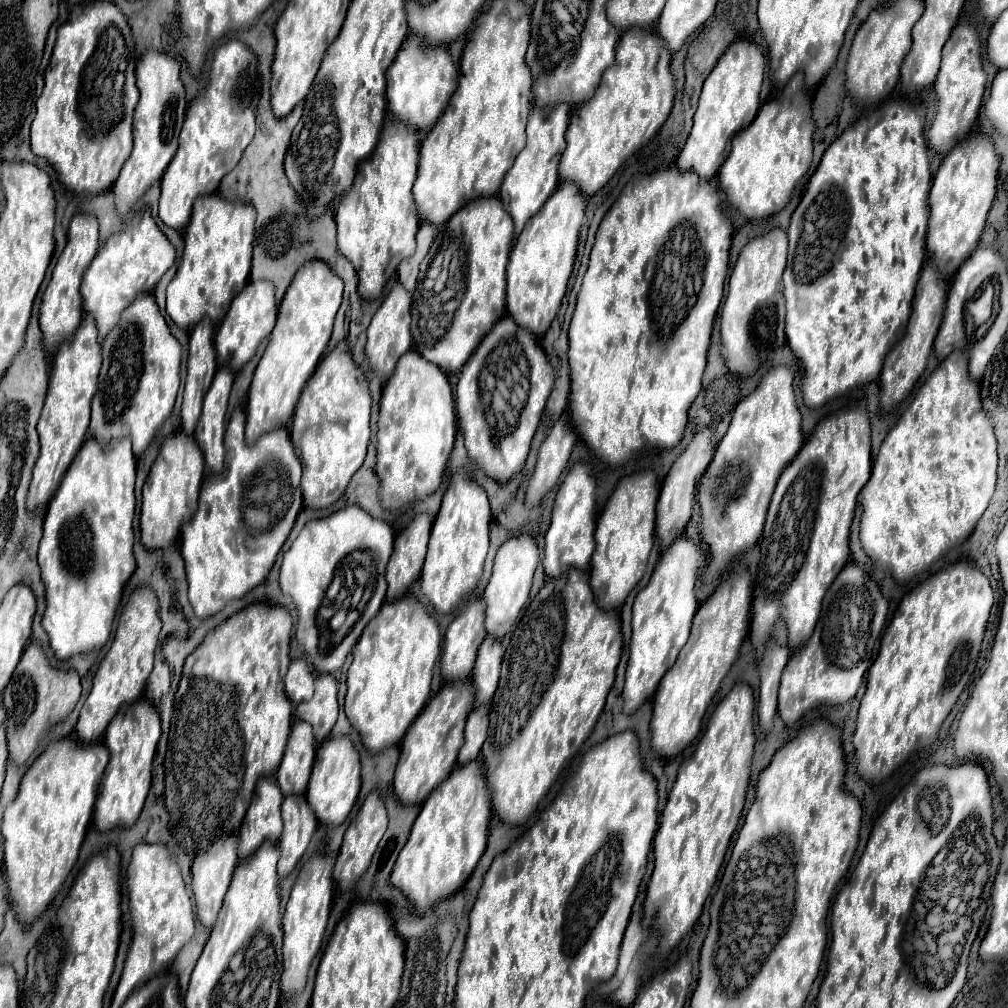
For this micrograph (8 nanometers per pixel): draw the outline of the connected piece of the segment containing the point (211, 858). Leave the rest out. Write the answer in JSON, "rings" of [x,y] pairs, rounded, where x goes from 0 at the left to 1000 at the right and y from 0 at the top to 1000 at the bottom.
{"rings":[[[227,827],[227,831],[219,831],[219,835],[211,835],[211,839],[203,843],[203,847],[195,847],[191,853],[191,859],[189,859],[191,877],[189,879],[191,879],[191,889],[195,897],[195,911],[205,921],[209,921],[215,913],[215,907],[219,903],[219,897],[229,877],[229,869],[231,869],[235,855],[237,851],[235,851],[235,829],[233,827]]]}

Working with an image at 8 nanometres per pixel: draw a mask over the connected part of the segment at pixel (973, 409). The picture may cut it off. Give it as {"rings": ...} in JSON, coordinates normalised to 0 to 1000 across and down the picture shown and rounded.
{"rings":[[[947,347],[943,349],[918,377],[902,405],[878,433],[868,454],[868,466],[852,490],[856,504],[852,536],[860,552],[876,565],[882,565],[890,577],[902,577],[910,567],[922,563],[939,544],[959,536],[977,508],[987,488],[989,468],[989,437],[985,419],[973,403],[971,381],[961,375],[961,355]]]}

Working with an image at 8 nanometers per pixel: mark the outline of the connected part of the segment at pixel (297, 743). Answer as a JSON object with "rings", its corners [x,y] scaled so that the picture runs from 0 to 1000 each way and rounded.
{"rings":[[[291,714],[287,736],[275,764],[275,778],[283,790],[303,788],[313,754],[313,732],[307,716]]]}

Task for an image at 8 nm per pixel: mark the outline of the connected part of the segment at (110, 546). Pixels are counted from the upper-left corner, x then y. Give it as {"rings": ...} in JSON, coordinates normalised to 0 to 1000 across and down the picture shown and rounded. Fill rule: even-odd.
{"rings":[[[94,435],[86,437],[63,472],[53,496],[47,502],[43,518],[43,534],[39,542],[39,563],[47,583],[47,605],[43,623],[49,629],[51,643],[59,655],[104,641],[110,629],[110,617],[120,597],[122,581],[134,567],[132,554],[132,510],[134,510],[134,452],[128,435],[108,438],[106,442]],[[68,514],[84,514],[92,526],[92,565],[84,573],[64,569],[61,550],[57,550],[57,530]]]}

